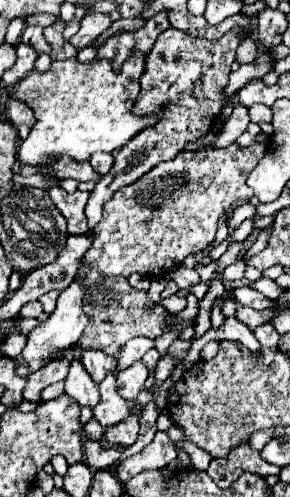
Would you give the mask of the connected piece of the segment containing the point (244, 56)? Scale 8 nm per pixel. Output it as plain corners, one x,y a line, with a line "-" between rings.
242,34
242,44
238,46
236,60
238,60
240,64
250,64
250,62
254,62
256,52
258,52
256,44
254,44
254,42
252,42
252,40
250,40
246,34

